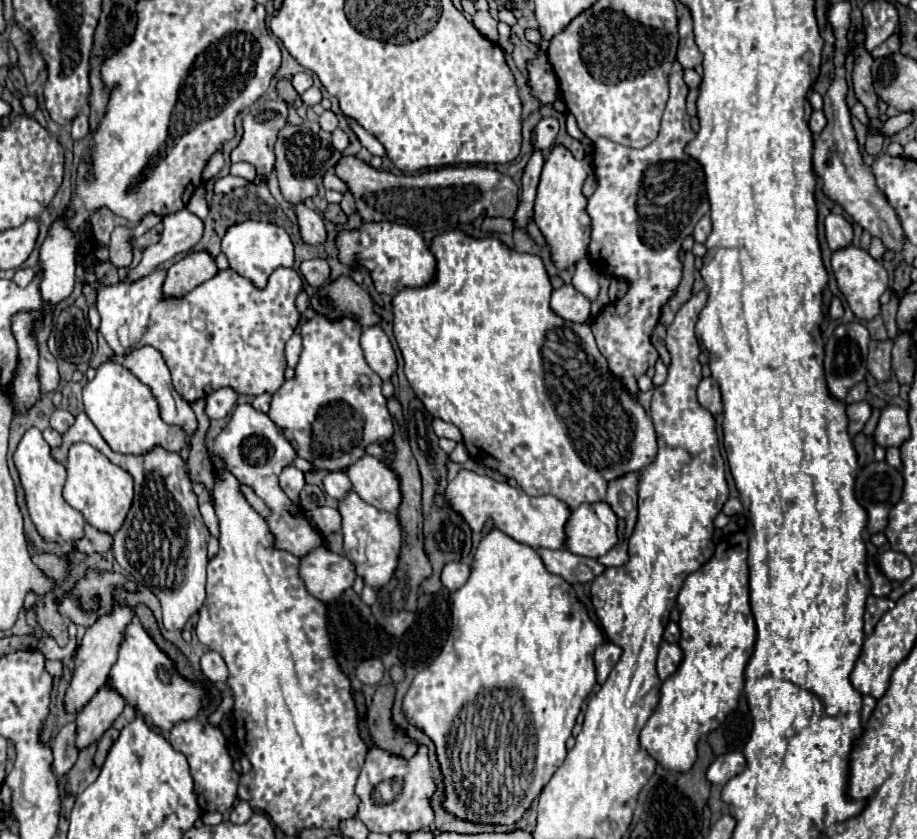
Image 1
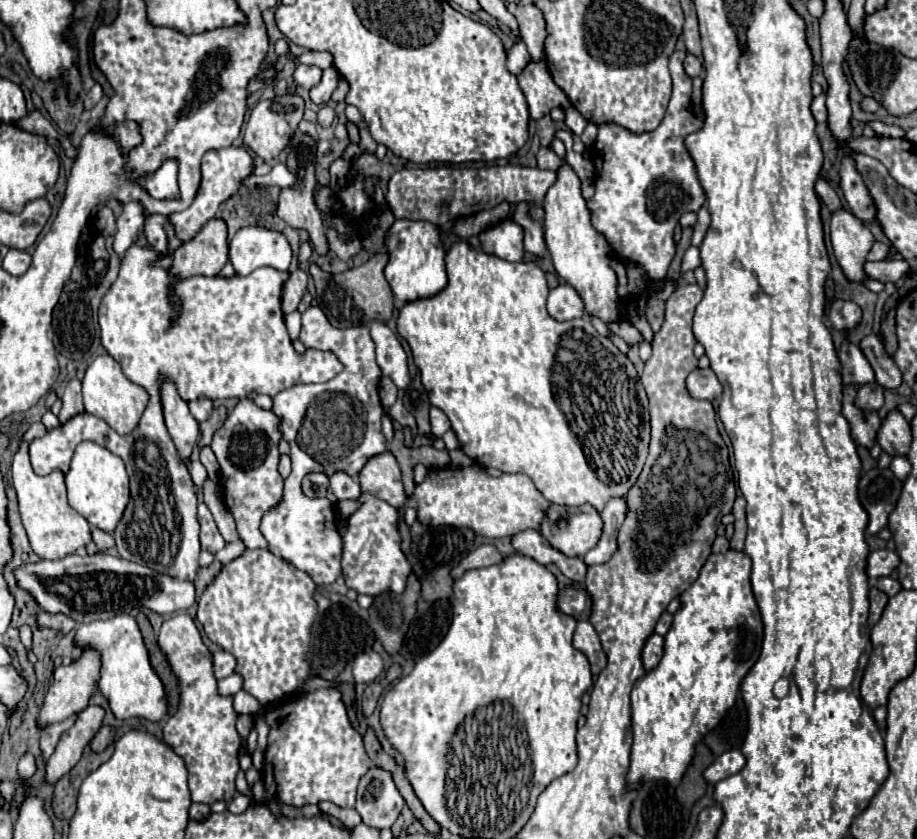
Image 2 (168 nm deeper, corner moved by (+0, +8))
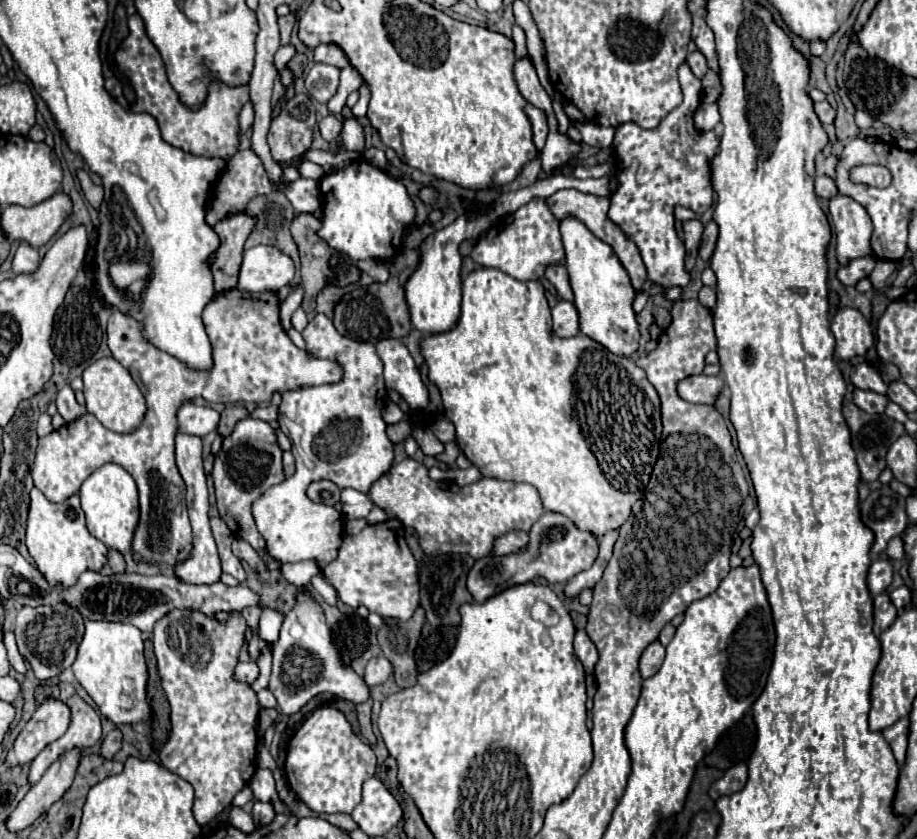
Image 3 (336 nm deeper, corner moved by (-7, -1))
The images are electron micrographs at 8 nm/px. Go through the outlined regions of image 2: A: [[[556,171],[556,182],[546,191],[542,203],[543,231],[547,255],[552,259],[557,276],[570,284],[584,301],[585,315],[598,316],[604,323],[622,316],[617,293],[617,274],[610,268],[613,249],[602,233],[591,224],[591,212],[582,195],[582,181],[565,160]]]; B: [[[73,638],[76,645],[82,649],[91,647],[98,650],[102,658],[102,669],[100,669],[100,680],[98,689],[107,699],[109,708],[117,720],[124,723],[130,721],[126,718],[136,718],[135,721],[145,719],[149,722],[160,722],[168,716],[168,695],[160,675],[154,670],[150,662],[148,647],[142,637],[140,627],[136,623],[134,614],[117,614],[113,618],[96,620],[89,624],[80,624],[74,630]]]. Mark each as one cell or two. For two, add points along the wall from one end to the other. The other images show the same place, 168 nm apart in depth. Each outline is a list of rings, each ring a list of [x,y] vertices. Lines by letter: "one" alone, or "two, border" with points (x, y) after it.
A: one
B: one

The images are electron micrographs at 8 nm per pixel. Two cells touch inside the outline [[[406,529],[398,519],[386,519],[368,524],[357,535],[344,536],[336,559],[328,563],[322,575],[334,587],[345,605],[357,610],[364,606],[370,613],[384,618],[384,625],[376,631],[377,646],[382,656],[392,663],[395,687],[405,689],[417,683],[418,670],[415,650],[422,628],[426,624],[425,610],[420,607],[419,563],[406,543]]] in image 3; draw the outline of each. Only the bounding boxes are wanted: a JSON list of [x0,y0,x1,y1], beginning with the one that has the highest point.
[[322,519,420,622],[376,606,426,689]]

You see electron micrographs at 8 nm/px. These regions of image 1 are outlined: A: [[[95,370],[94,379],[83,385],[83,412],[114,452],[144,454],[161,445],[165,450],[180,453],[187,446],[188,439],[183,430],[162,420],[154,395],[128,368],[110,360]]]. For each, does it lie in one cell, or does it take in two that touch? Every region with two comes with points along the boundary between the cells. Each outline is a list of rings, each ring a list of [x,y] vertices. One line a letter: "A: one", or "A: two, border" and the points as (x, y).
A: one

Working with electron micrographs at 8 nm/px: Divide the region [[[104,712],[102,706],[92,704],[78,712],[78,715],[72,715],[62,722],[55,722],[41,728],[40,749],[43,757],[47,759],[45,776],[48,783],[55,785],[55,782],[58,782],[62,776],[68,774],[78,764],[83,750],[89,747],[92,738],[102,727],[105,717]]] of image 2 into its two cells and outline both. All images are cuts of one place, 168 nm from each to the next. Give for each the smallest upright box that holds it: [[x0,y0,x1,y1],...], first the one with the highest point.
[[45,704,104,785],[40,715,77,759]]

